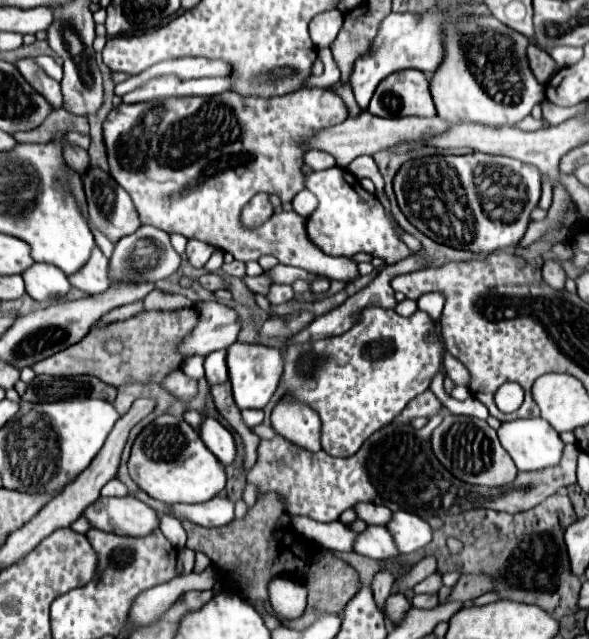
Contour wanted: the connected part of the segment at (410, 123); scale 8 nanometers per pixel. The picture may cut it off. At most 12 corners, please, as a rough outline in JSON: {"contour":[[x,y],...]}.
{"contour":[[370,112],[322,128],[306,150],[330,152],[340,168],[400,140],[442,134],[434,118]]}

